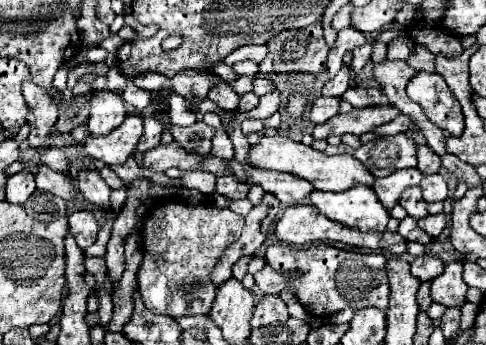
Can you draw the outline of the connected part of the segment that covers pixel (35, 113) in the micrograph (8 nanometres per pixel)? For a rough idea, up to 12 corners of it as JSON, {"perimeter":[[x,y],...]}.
{"perimeter":[[24,80],[30,108],[28,142],[40,148],[56,124],[58,106],[44,88]]}

